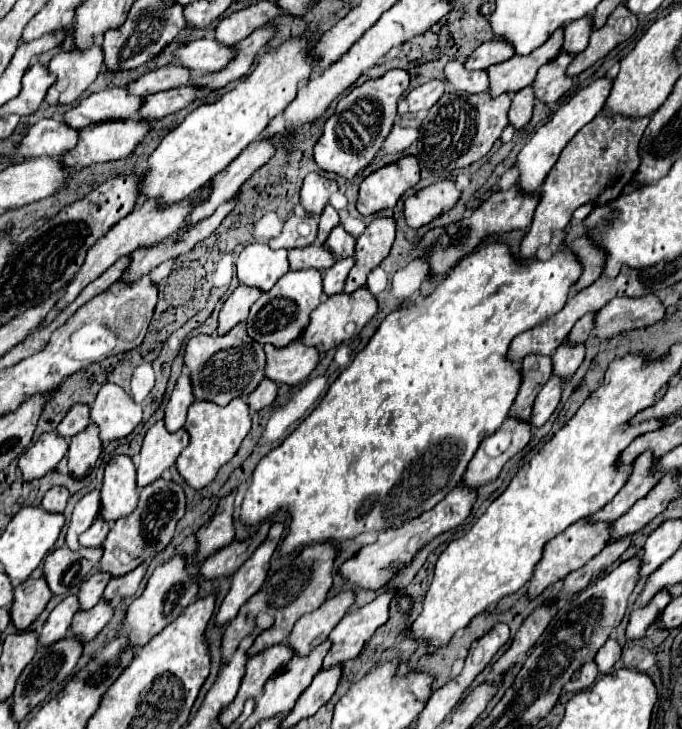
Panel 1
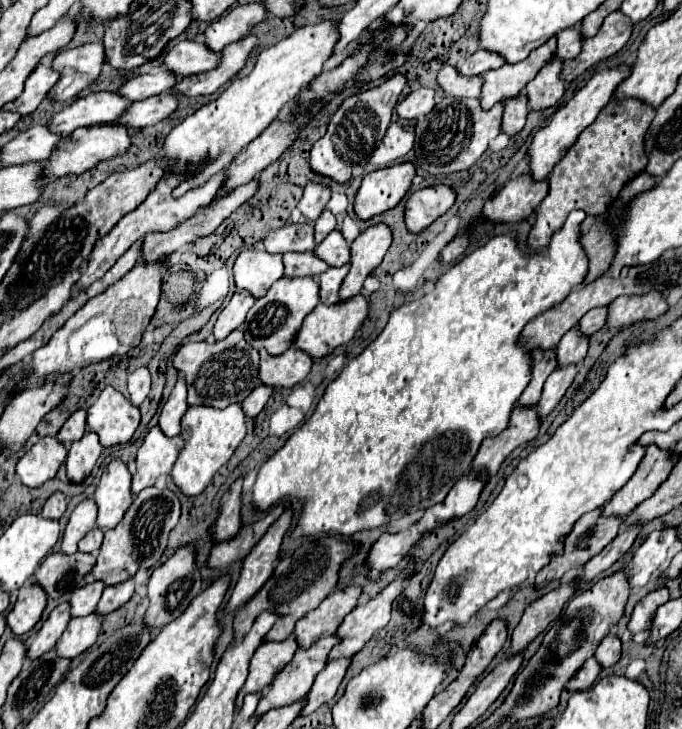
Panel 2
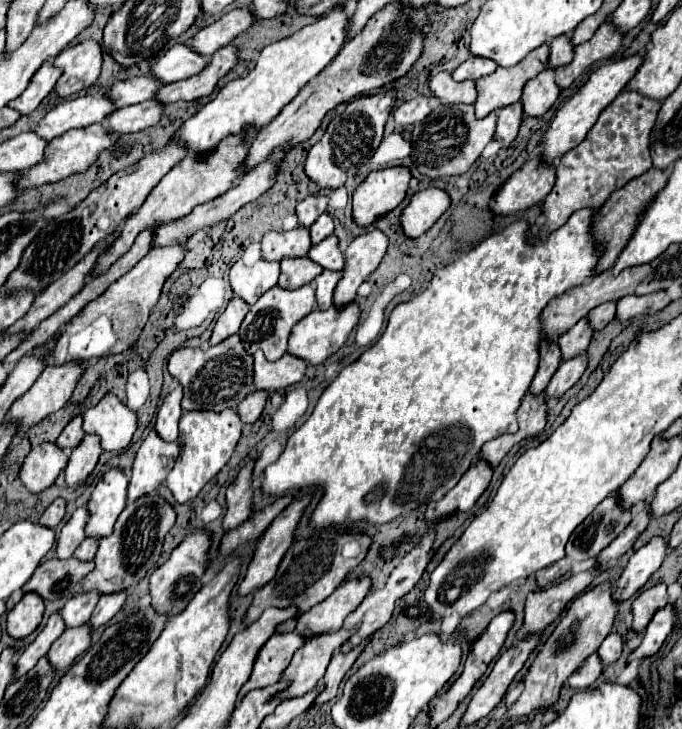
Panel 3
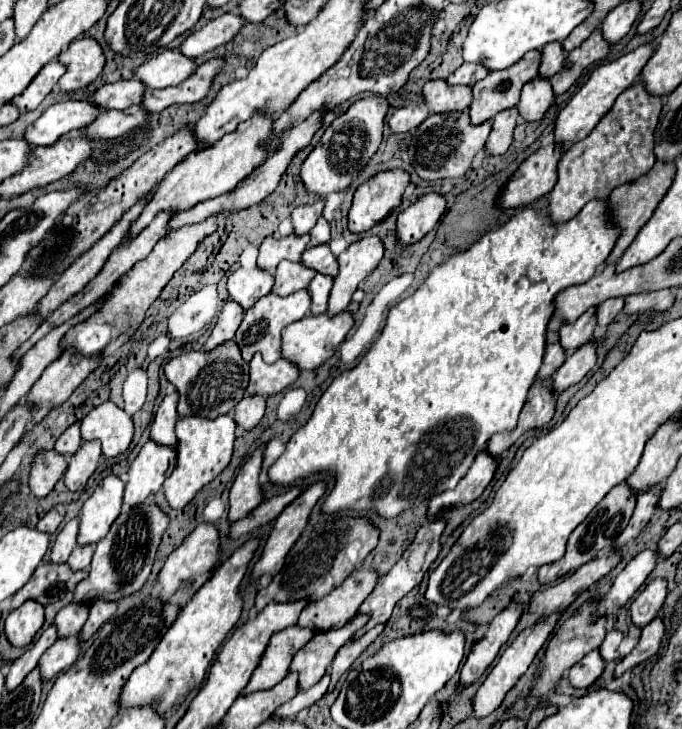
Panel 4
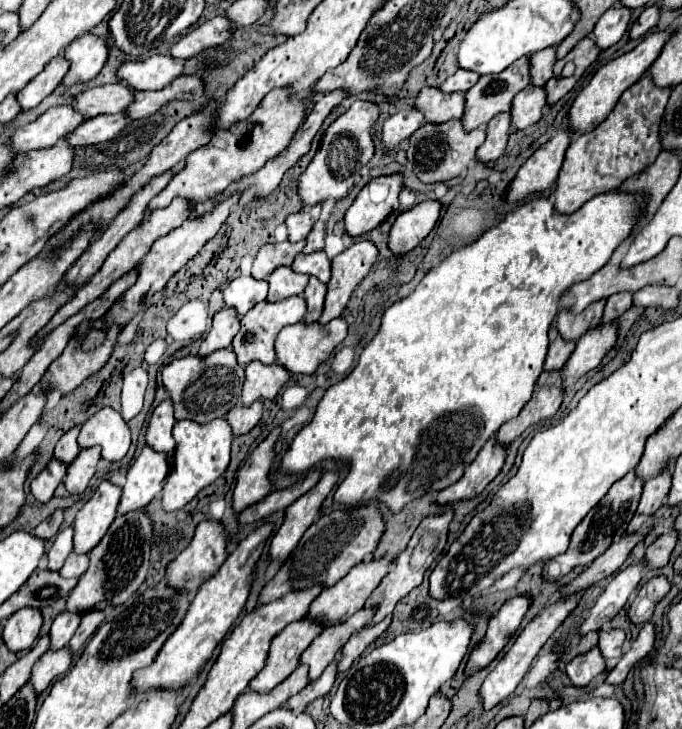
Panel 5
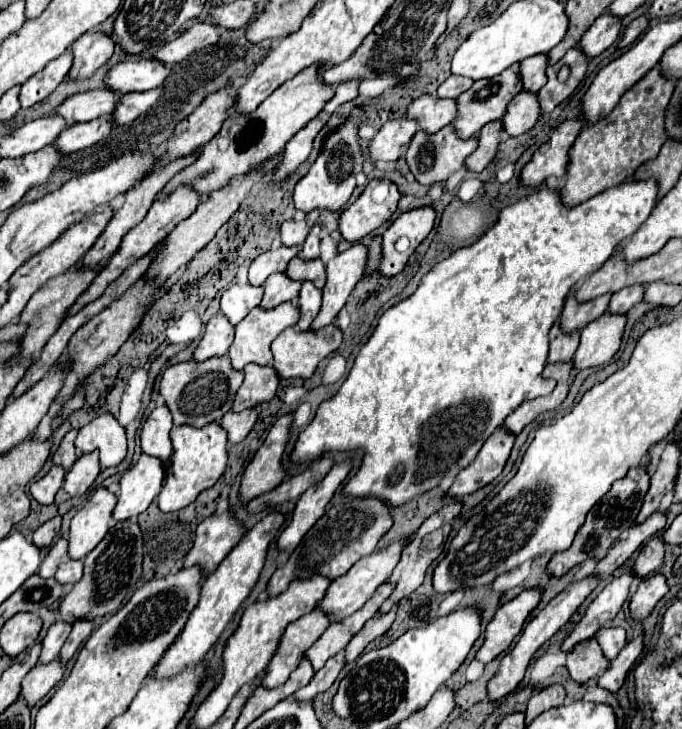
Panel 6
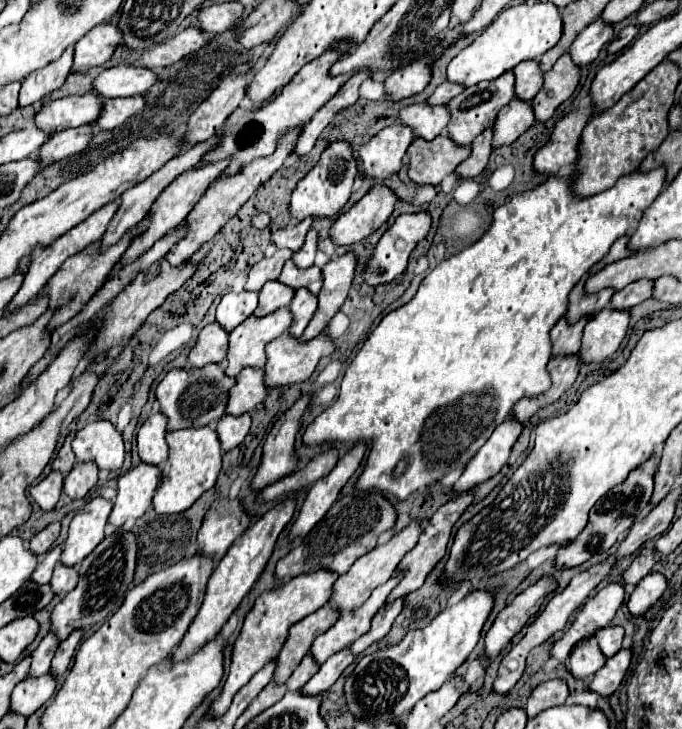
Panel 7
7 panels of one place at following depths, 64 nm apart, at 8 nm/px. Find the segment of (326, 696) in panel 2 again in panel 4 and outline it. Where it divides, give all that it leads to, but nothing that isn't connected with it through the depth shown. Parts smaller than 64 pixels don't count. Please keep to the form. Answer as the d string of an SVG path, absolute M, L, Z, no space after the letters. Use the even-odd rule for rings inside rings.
M376 626L376 628L368 630L368 632L366 632L362 638L358 638L356 642L352 640L352 642L348 642L342 650L338 650L332 666L328 668L328 674L330 674L330 678L332 678L330 688L328 688L328 694L334 690L334 686L336 686L336 682L340 680L340 676L350 670L350 666L354 664L354 660L376 640L376 636L382 632L382 628L384 628L384 626Z

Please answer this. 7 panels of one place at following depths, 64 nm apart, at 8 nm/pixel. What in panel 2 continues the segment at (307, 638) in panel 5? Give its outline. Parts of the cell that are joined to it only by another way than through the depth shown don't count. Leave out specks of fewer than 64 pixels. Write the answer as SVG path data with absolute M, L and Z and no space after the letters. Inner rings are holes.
M288 636L284 642L268 642L268 644L258 646L258 650L254 652L250 660L250 674L242 690L238 692L236 710L240 710L246 694L262 692L272 682L272 678L292 660L296 650L298 650L298 644L294 636Z

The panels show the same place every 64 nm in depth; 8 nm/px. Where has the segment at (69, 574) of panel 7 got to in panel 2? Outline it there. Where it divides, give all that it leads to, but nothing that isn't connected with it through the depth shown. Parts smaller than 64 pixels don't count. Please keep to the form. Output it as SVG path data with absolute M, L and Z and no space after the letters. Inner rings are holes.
M92 528L92 530L80 540L78 550L82 550L82 552L90 552L90 554L96 554L98 548L100 548L102 538L104 538L104 530L100 530L100 528Z

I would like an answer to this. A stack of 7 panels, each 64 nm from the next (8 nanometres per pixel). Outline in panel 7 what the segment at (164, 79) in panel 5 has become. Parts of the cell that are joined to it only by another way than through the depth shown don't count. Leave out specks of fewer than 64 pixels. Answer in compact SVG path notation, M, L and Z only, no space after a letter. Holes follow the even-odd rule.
M120 64L104 70L94 80L94 92L98 92L102 98L146 94L156 80L158 74L154 70L142 70L142 66Z

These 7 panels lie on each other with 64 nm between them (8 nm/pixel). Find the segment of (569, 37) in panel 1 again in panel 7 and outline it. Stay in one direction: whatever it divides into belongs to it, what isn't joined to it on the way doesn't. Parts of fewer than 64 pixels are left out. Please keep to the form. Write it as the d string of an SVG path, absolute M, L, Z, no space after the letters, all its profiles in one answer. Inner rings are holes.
M538 60L520 62L520 66L514 68L514 74L516 74L516 98L532 100L538 94L540 86L544 84L540 62Z

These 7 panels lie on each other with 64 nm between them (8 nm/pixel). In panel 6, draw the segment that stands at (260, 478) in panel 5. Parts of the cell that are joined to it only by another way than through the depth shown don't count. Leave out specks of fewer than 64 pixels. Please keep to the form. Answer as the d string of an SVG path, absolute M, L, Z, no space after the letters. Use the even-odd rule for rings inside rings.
M286 414L276 420L264 444L260 446L252 462L246 466L240 480L240 492L238 492L238 500L242 504L248 504L248 500L274 490L284 480L284 470L280 460L288 440L290 420L292 420L292 414Z

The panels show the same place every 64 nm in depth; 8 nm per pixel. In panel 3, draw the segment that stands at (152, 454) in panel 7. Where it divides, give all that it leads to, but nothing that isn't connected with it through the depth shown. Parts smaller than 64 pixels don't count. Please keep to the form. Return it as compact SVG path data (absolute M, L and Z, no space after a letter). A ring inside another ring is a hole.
M176 384L158 410L154 428L166 442L172 442L178 438L178 420L182 416L182 396L184 392L180 390L180 384Z

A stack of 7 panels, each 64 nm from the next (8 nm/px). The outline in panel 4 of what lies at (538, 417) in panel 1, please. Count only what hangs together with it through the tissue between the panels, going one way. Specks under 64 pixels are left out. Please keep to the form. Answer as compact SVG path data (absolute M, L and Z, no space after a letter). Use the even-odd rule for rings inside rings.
M588 342L588 344L580 346L576 352L572 352L566 358L566 362L560 366L560 370L556 370L556 374L552 376L554 392L558 394L558 392L578 384L594 364L596 364L594 342Z

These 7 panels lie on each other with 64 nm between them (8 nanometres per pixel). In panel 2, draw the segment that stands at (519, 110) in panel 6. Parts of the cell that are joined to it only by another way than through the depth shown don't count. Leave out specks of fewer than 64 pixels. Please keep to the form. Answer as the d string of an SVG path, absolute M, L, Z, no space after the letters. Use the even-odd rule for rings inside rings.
M548 62L548 66L544 66L544 70L540 70L540 74L536 74L536 78L532 82L528 82L526 86L526 94L528 94L528 104L530 110L540 110L540 108L548 108L554 106L562 94L566 92L568 84L562 82L560 78L560 70L562 70L564 62Z

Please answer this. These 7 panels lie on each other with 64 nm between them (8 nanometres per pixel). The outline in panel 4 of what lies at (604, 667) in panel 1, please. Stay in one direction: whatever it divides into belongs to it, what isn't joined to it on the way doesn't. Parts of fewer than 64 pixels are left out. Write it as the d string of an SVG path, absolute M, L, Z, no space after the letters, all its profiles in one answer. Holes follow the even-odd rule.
M610 630L604 638L604 642L600 644L600 654L606 662L612 662L612 660L618 660L618 646L620 646L620 640L622 640L622 632L618 630Z

